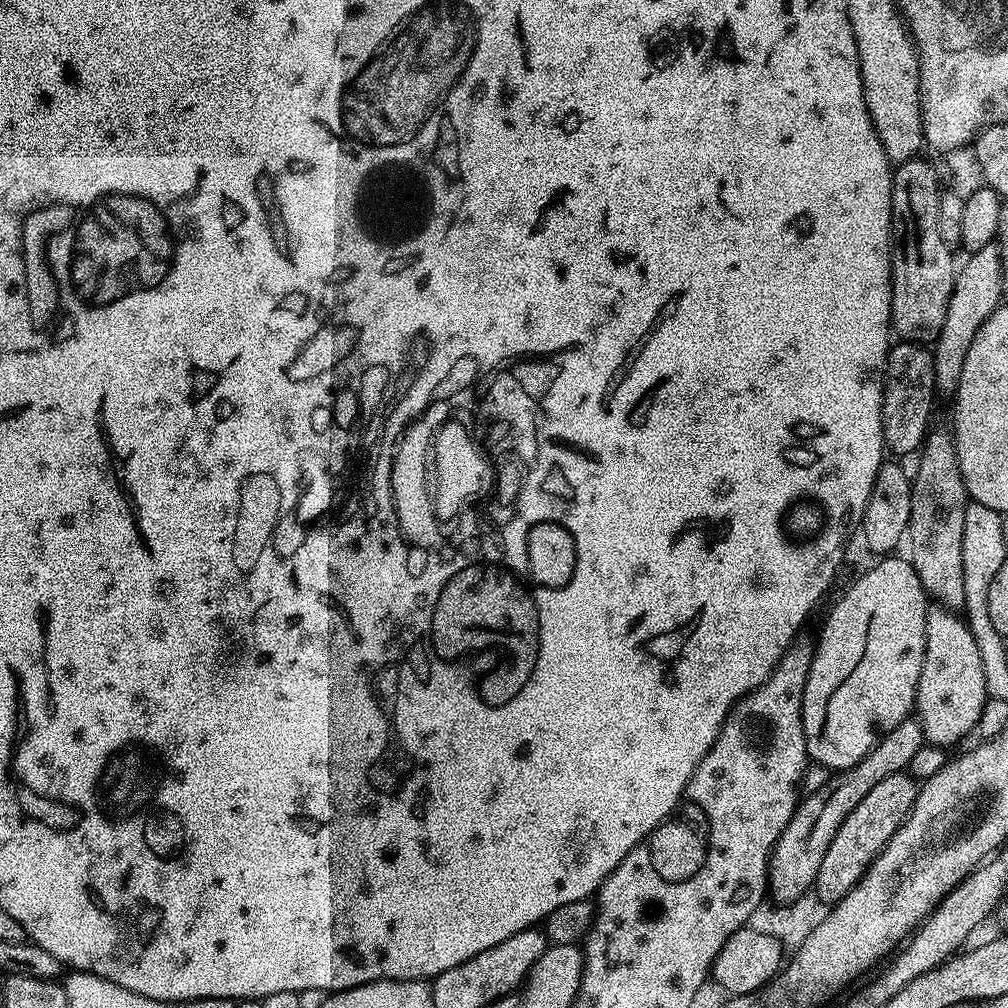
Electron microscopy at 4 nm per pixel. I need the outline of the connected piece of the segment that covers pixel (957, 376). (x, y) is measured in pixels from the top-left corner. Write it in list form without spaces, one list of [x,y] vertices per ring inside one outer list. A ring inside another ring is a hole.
[[[995,243],[982,246],[982,250],[971,253],[967,259],[964,265],[959,265],[946,306],[946,322],[942,322],[942,330],[932,348],[936,391],[941,397],[955,397],[956,387],[962,378],[962,365],[966,362],[966,354],[970,354],[970,342],[974,342],[986,318],[990,318],[990,314],[1001,307],[1003,300],[1000,299],[1006,296],[1002,290],[1002,258]]]

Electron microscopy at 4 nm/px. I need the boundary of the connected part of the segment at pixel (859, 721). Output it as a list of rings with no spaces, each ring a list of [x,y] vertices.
[[[900,554],[880,558],[848,589],[824,620],[820,641],[815,641],[812,664],[804,683],[802,726],[811,763],[839,774],[852,768],[882,737],[913,715],[918,678],[922,678],[922,658],[926,654],[926,614],[930,597],[924,591],[912,562]]]

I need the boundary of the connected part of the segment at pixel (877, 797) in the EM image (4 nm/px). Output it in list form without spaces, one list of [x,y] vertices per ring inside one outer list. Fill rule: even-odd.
[[[907,771],[890,774],[890,778],[882,778],[878,786],[873,786],[870,794],[846,814],[846,818],[838,826],[838,834],[834,834],[834,842],[826,850],[826,858],[822,858],[822,866],[818,866],[814,892],[826,905],[834,905],[857,884],[864,876],[864,871],[874,862],[874,858],[882,851],[890,838],[902,826],[902,822],[910,814],[916,801],[918,781]]]

